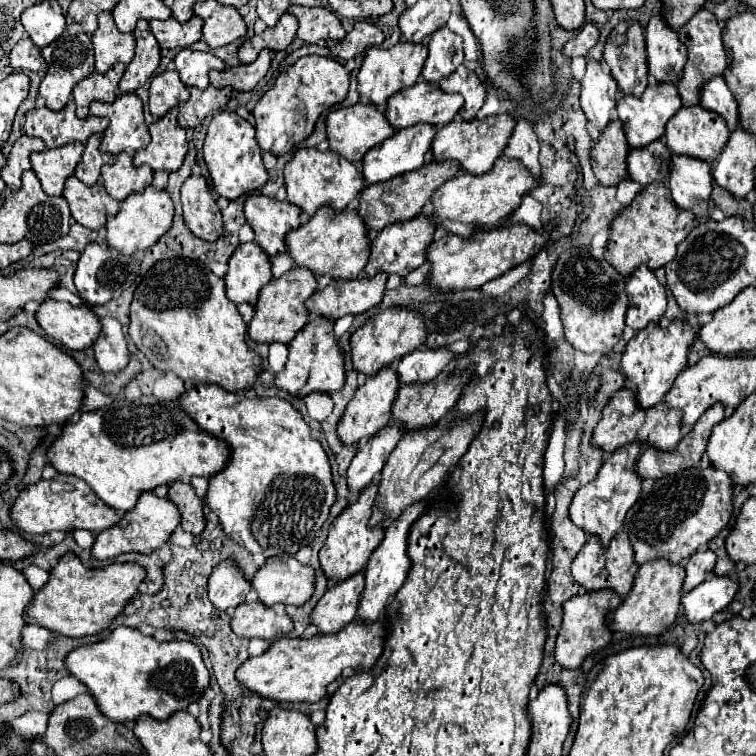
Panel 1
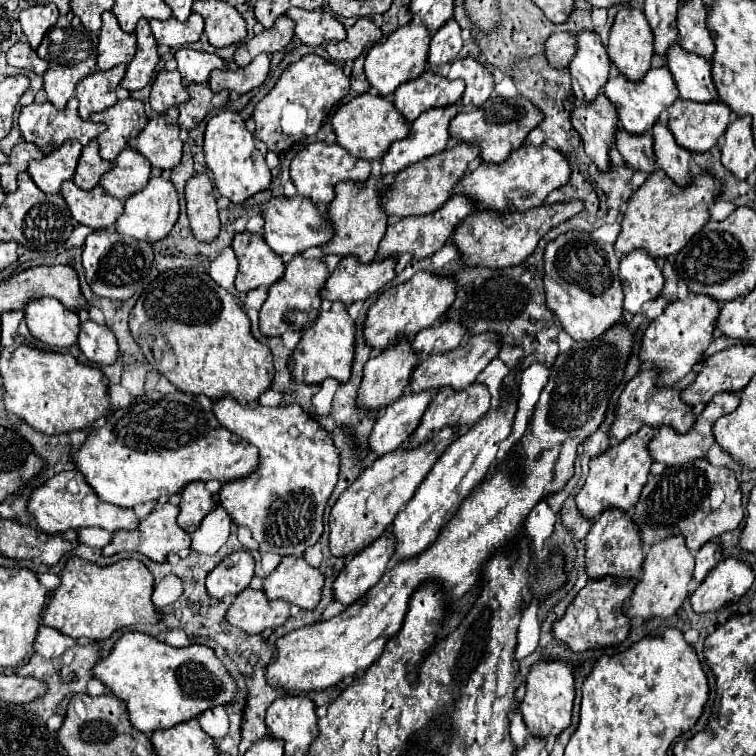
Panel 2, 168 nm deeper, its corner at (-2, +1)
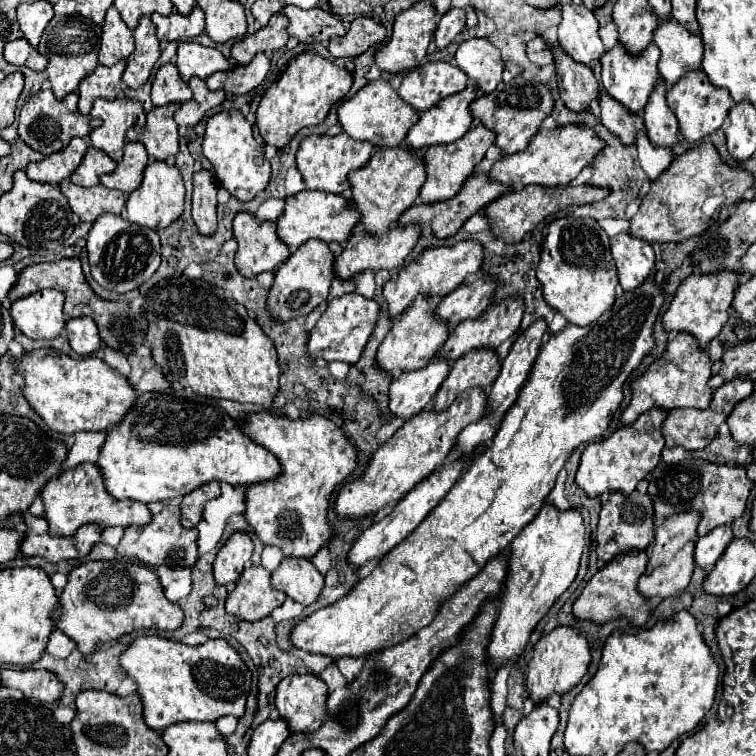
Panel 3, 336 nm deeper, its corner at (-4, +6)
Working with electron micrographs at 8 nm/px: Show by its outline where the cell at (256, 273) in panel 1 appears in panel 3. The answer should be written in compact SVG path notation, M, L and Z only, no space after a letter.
M236 213L234 237L238 239L236 267L244 277L274 271L290 257L288 245L276 233L276 223L260 221L254 213Z

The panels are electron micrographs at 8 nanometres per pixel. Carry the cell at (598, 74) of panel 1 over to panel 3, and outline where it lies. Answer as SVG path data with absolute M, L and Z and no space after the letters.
M558 3L562 21L558 25L560 47L578 63L590 65L604 53L604 43L598 37L598 21L584 5Z

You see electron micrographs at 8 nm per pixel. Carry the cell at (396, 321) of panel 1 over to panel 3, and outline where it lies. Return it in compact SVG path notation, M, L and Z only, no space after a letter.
M474 239L458 241L458 243L448 245L448 247L424 249L416 259L412 259L406 267L402 267L394 279L390 279L384 285L384 297L388 301L390 317L396 317L396 315L404 313L404 309L408 309L412 299L416 299L416 295L420 295L420 293L428 295L428 297L434 297L436 303L438 303L444 295L448 295L460 283L464 283L466 277L476 275L478 269L482 267L482 259L484 259L484 249Z

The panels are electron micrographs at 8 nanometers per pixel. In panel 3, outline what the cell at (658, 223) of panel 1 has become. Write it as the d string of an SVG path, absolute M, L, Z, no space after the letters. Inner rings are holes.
M702 143L690 151L678 155L670 167L652 183L650 191L642 197L638 213L630 219L630 235L644 239L648 243L666 243L666 241L686 241L694 235L700 235L719 219L724 207L734 205L742 199L744 191L754 185L752 173L744 169L730 167L722 161L712 143ZM710 196L724 198L723 204L711 217L702 211L704 199Z

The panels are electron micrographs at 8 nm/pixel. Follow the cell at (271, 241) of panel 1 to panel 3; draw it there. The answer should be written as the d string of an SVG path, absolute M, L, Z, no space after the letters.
M302 191L286 197L286 209L278 219L278 235L290 249L298 249L308 239L320 239L324 243L330 243L330 241L342 243L350 237L358 221L360 221L360 213L354 207L350 207L350 201L346 201L342 195Z

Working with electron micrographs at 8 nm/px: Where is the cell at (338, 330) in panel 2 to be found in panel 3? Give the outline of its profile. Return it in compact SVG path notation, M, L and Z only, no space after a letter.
M348 293L348 295L332 299L328 303L326 311L322 313L322 317L318 319L318 323L314 325L314 329L310 331L308 353L312 357L324 359L328 363L344 361L344 363L354 365L360 359L362 349L368 343L368 339L376 327L378 311L380 311L380 305L374 299L366 299L358 293Z

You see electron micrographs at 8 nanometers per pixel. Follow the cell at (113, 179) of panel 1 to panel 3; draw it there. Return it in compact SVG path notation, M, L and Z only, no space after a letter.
M126 143L124 157L116 165L116 169L104 177L100 177L100 183L108 189L118 189L126 195L136 191L142 183L142 173L148 163L148 153L142 143Z

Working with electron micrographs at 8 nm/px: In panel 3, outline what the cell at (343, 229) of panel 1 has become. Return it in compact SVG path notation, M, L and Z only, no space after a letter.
M398 145L398 147L376 149L376 153L366 163L366 167L352 171L348 177L352 185L352 203L360 211L360 221L364 229L382 235L400 219L400 215L408 207L414 205L422 181L426 179L426 169L422 157L414 149L408 149L406 145Z

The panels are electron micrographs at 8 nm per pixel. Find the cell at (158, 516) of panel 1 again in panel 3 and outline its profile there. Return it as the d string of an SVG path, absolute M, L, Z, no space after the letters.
M166 505L158 515L154 515L152 523L148 523L144 527L126 527L124 537L122 537L120 545L116 547L116 551L124 557L134 557L152 567L160 567L160 565L194 567L194 563L198 559L196 539L198 539L196 529L184 529L180 525L180 507Z

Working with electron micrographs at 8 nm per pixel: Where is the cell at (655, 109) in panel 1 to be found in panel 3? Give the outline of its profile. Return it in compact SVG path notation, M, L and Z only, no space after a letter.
M618 43L614 49L606 51L600 57L602 63L602 87L608 95L612 95L616 101L620 101L622 105L626 105L628 111L632 113L640 113L644 109L644 105L648 103L648 97L658 81L658 61L660 61L660 51L654 43L650 43L644 51L640 53L628 53L624 49L622 43Z

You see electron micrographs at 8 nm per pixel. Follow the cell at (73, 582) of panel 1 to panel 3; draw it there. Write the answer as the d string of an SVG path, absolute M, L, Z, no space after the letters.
M86 561L80 567L72 569L68 575L68 585L60 595L60 607L62 607L60 613L54 613L56 627L76 641L78 651L82 655L92 655L100 643L118 641L126 633L140 629L174 631L184 621L182 609L164 597L158 575L142 563L128 563L128 561Z

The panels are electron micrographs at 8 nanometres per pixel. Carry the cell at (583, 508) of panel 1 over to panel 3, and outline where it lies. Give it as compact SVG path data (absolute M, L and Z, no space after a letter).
M650 409L632 425L616 429L608 439L588 443L580 457L580 467L576 471L576 483L586 491L586 495L600 497L606 491L632 493L638 481L642 481L660 461L660 451L664 449L664 419L666 409Z

